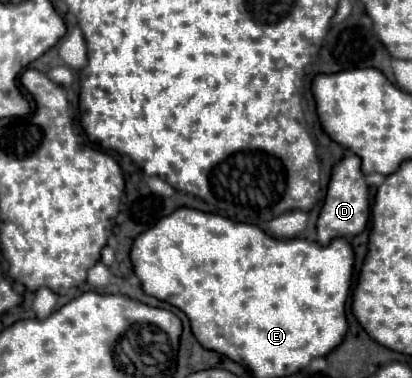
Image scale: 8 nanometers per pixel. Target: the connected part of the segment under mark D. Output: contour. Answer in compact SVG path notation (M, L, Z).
M346 156L340 162L334 164L324 206L320 210L318 222L316 222L316 242L328 244L332 238L340 236L356 236L366 228L370 216L370 204L368 204L368 186L364 182L364 174L360 170L360 158L358 156Z

